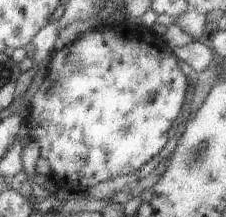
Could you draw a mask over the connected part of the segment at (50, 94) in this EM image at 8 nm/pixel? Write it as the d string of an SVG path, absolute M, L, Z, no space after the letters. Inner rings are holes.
M126 20L116 21L111 25L104 26L104 28L94 28L92 26L91 29L78 37L70 45L54 52L51 69L47 71L47 78L44 80L39 94L33 98L33 112L28 111L27 118L31 118L33 140L40 144L41 155L51 164L52 179L61 192L67 194L87 193L88 190L102 187L104 182L111 179L136 174L141 166L147 164L165 148L169 141L167 132L171 130L173 122L177 120L181 110L185 107L185 93L189 86L178 61L173 50L151 29L143 25L129 25Z

